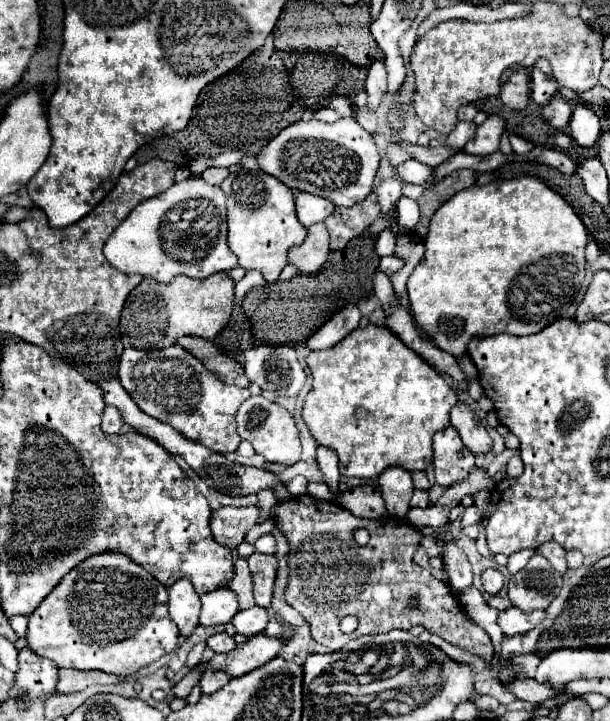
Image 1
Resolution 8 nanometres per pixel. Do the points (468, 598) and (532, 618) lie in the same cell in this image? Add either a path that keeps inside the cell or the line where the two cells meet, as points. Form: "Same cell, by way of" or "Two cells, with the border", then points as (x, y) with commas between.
Two cells, with the border (499, 612), (497, 621), (500, 625), (500, 628), (502, 629), (502, 632), (505, 635)

